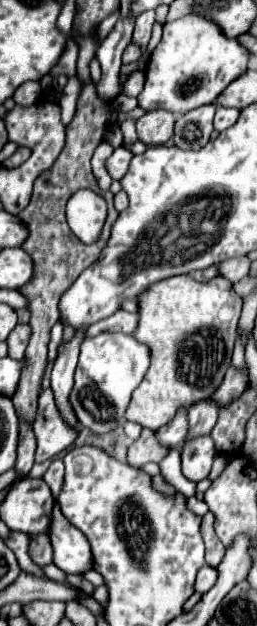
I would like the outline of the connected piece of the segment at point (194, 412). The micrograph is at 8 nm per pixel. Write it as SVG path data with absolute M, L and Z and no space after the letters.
M210 400L196 402L188 408L188 438L208 436L214 428L214 422L218 420L218 406Z

